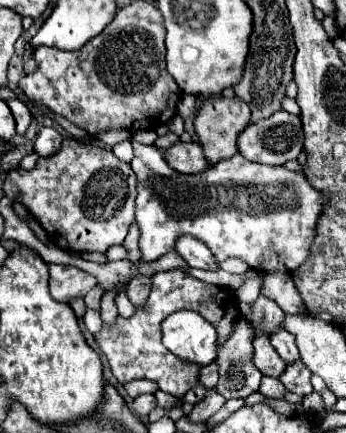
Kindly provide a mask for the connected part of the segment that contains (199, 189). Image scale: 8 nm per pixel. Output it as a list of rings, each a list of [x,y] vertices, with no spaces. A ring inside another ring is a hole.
[[[133,142],[133,160],[131,168],[137,174],[137,210],[135,220],[139,224],[139,250],[141,262],[155,262],[163,254],[173,250],[173,240],[179,234],[191,234],[199,238],[213,254],[217,264],[227,258],[241,258],[249,268],[257,272],[293,272],[297,270],[311,254],[311,244],[315,236],[315,226],[323,214],[323,206],[329,196],[313,188],[303,172],[291,172],[285,166],[267,166],[245,160],[241,154],[235,154],[227,160],[221,160],[215,166],[199,174],[179,174],[167,166],[161,152],[155,146],[145,146]]]

